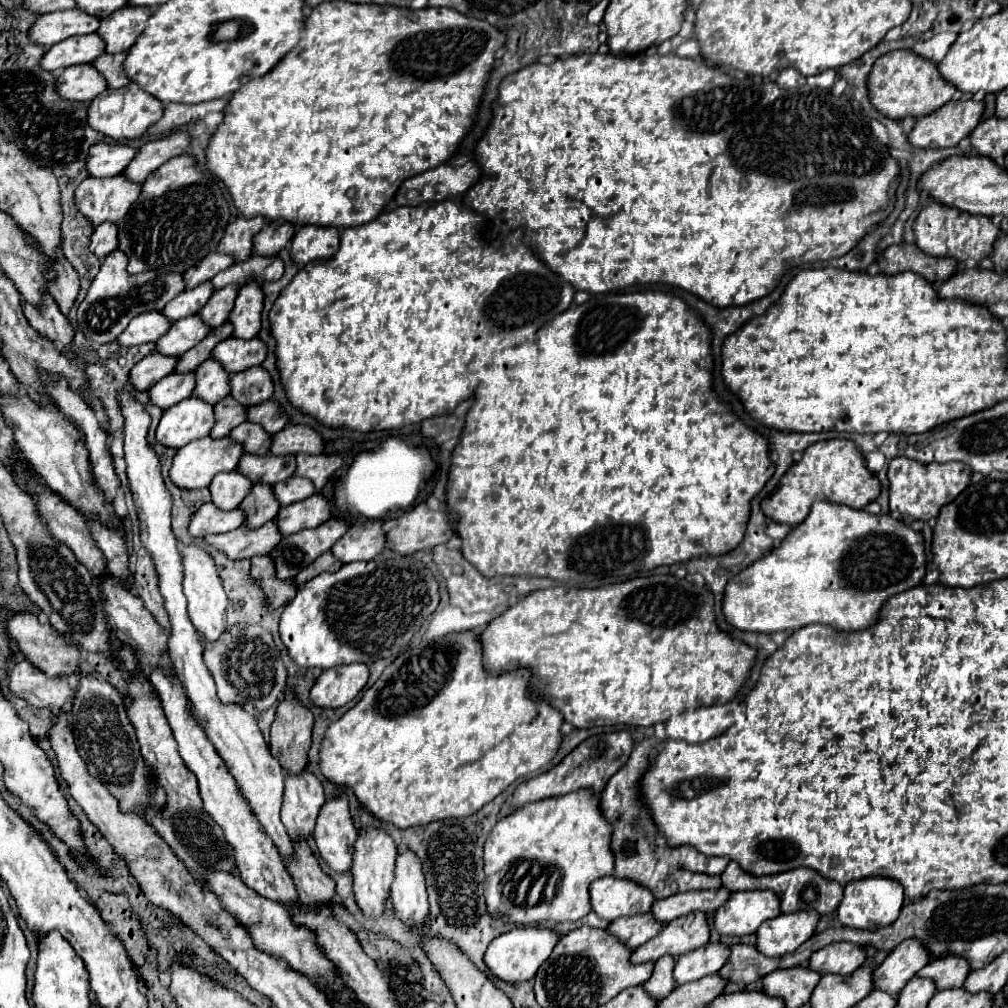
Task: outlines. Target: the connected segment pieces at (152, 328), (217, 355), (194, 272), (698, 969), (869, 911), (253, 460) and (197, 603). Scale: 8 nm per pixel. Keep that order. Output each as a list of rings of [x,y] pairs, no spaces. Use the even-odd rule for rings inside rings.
[[[146,312],[136,316],[128,328],[118,336],[118,342],[122,346],[134,346],[144,342],[156,342],[160,336],[164,336],[170,330],[170,318],[166,318],[160,312]]]
[[[228,338],[220,342],[212,358],[222,362],[228,372],[242,372],[252,366],[260,366],[268,354],[268,346],[260,338],[252,340],[240,340],[240,338]]]
[[[212,252],[208,254],[202,262],[198,262],[196,266],[192,266],[186,274],[184,274],[184,280],[186,280],[186,288],[194,288],[210,278],[214,278],[218,272],[226,270],[228,266],[234,264],[234,256],[232,254],[222,254],[222,252]]]
[[[708,942],[698,950],[690,950],[686,956],[678,956],[674,966],[676,984],[686,984],[700,980],[708,974],[716,974],[726,962],[726,954],[730,954],[730,946],[722,942]]]
[[[886,876],[858,878],[844,886],[844,896],[842,902],[838,904],[838,920],[842,922],[842,926],[848,928],[876,930],[892,924],[898,918],[902,904],[904,904],[904,890],[900,882]]]
[[[244,454],[244,458],[238,464],[238,472],[248,476],[254,484],[276,484],[286,478],[290,478],[296,470],[294,456],[256,456],[256,454]]]
[[[180,544],[178,550],[182,556],[182,566],[184,566],[182,586],[184,586],[184,594],[188,598],[190,620],[204,640],[214,642],[220,638],[220,634],[224,630],[224,612],[226,612],[226,604],[228,604],[224,588],[222,588],[222,580],[220,580],[218,570],[216,570],[216,564],[214,564],[212,556],[196,544],[188,544],[188,546]]]

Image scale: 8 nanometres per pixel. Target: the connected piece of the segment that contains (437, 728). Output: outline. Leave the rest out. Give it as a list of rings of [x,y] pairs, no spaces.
[[[464,630],[456,634],[446,634],[438,640],[432,640],[430,644],[420,644],[414,650],[408,650],[400,654],[392,664],[388,664],[382,672],[382,676],[376,680],[372,688],[364,692],[360,702],[350,708],[338,722],[330,724],[326,730],[326,736],[320,746],[320,770],[322,774],[340,784],[340,786],[350,786],[358,800],[380,820],[392,822],[398,828],[410,828],[410,826],[420,826],[420,824],[430,824],[436,820],[446,820],[446,818],[462,818],[462,816],[472,816],[478,812],[484,804],[494,800],[498,794],[502,794],[514,780],[546,766],[558,752],[560,748],[560,726],[564,722],[562,714],[556,712],[548,702],[540,700],[534,702],[528,692],[530,684],[530,672],[524,668],[512,670],[512,672],[502,672],[498,676],[492,676],[484,670],[482,662],[482,640],[478,630]]]

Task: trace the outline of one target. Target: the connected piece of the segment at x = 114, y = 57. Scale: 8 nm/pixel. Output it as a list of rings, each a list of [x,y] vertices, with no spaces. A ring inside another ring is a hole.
[[[122,52],[122,54],[102,54],[92,64],[96,66],[98,72],[102,72],[106,76],[108,88],[122,88],[122,86],[130,84],[130,80],[122,74],[122,62],[126,62],[126,52]]]

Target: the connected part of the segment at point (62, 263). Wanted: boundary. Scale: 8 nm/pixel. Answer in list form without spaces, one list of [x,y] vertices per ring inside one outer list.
[[[58,248],[56,262],[50,262],[50,264],[52,264],[54,272],[56,272],[56,282],[50,284],[50,294],[56,300],[56,304],[62,310],[62,314],[68,316],[68,312],[74,306],[74,300],[76,300],[76,296],[80,292],[78,272],[70,266],[70,262],[64,258],[60,248]]]

